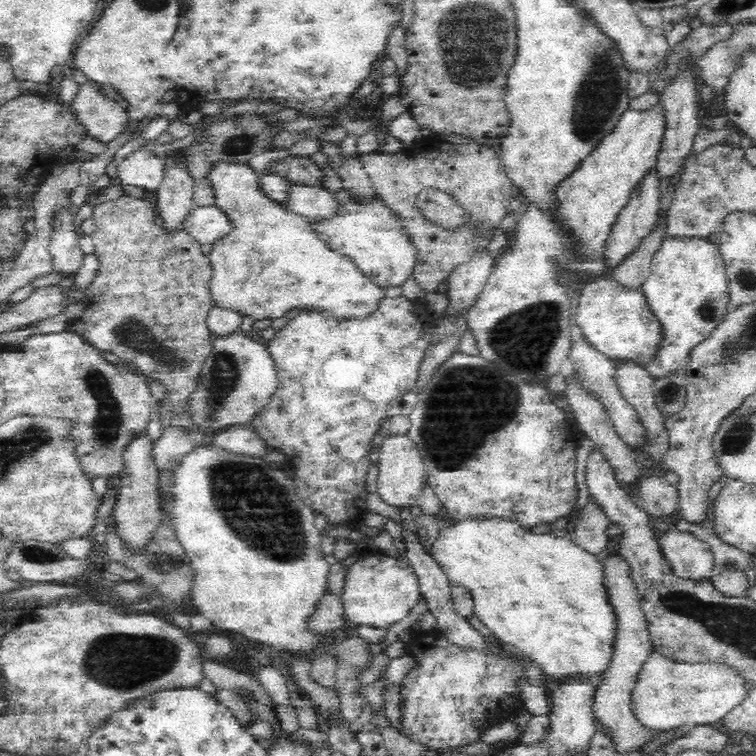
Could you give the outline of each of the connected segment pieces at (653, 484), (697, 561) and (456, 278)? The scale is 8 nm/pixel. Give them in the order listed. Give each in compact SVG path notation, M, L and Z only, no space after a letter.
M644 476L641 480L635 504L652 516L680 516L680 493L677 485L667 483L663 478Z
M666 530L657 544L665 563L677 578L707 580L715 568L710 545L692 533Z
M484 248L468 264L458 266L452 272L446 279L449 305L445 313L467 312L482 292L492 272L493 260L488 250Z

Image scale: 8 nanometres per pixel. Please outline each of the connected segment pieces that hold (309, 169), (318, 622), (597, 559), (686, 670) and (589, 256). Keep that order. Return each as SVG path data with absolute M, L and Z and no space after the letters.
M290 156L286 158L286 161L275 162L272 166L272 172L289 178L294 184L301 187L322 187L324 176L326 176L310 158Z
M327 593L312 616L312 629L318 633L330 634L330 632L345 629L347 617L344 608L344 599L341 594Z
M498 518L496 520L468 519L460 521L458 524L445 522L437 541L432 545L429 556L438 562L441 570L449 578L451 587L464 586L470 590L474 600L473 612L494 633L496 639L500 639L505 644L512 644L512 646L524 652L534 664L540 667L544 675L554 676L556 680L562 683L575 683L578 681L580 684L590 685L594 688L604 684L605 674L611 665L616 650L616 636L618 636L618 630L620 630L620 615L617 614L614 605L612 605L612 595L608 591L602 556L596 556L574 544L570 540L570 536L555 537L548 533L531 533L518 525L516 521L498 520Z
M650 642L650 654L633 688L633 711L638 720L657 730L719 723L732 709L752 694L753 680L729 662L676 662Z
M661 99L648 110L627 109L620 116L612 132L607 134L592 154L580 163L575 170L576 174L560 183L556 191L561 202L560 221L579 234L579 254L583 254L586 260L600 259L599 253L602 252L602 246L608 238L608 230L628 204L636 186L650 171L655 170L666 124L666 107Z

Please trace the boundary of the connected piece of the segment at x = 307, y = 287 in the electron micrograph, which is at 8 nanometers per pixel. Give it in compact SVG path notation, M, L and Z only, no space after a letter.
M218 163L208 175L213 186L214 205L224 212L231 225L228 234L210 242L212 249L206 255L212 271L206 284L212 307L234 311L240 317L252 318L255 322L266 318L276 320L286 314L292 317L302 311L320 313L338 321L363 321L380 308L386 298L386 288L378 286L364 274L351 256L332 250L315 229L317 220L296 213L284 202L266 195L261 187L261 174L255 173L247 163Z

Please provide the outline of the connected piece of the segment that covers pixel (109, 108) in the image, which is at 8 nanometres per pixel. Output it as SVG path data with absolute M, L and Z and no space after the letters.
M92 80L80 84L76 90L74 99L68 104L68 107L75 115L78 123L84 125L90 137L98 139L103 143L115 140L122 132L122 128L127 124L127 110L124 109L116 100L109 98L102 92L102 87Z

